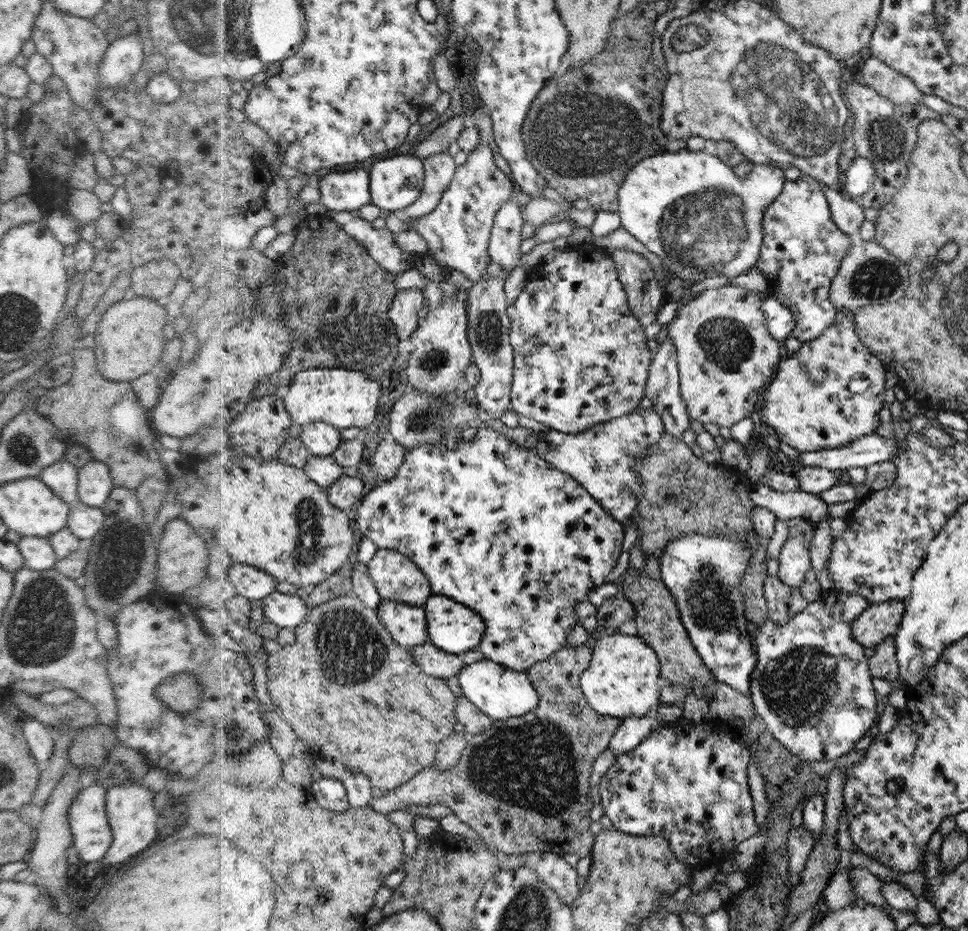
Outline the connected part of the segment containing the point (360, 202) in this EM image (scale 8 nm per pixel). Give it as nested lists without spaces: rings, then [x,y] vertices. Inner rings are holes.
[[[364,168],[327,174],[320,182],[322,200],[330,211],[360,210],[373,202],[372,174]]]

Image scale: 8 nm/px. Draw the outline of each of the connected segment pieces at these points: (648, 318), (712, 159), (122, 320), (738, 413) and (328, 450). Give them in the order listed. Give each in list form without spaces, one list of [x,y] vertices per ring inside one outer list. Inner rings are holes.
[[[617,250],[610,254],[618,268],[619,279],[626,288],[627,302],[636,318],[646,328],[656,320],[656,312],[662,304],[662,290],[656,282],[648,260],[627,250]]]
[[[680,149],[676,152],[656,154],[640,160],[625,176],[618,189],[621,226],[652,254],[657,254],[663,267],[680,280],[688,279],[692,285],[698,280],[718,275],[733,279],[745,274],[759,261],[763,246],[764,210],[783,192],[787,180],[784,169],[770,164],[754,164],[748,175],[736,176],[717,156],[703,151]],[[724,258],[738,258],[738,264],[724,264]]]
[[[137,295],[130,299],[125,300],[121,299],[119,302],[116,302],[115,304],[112,304],[106,312],[104,312],[104,315],[102,316],[98,329],[94,333],[94,341],[96,341],[96,345],[94,347],[93,354],[96,355],[96,366],[98,367],[98,370],[100,371],[100,374],[108,380],[111,381],[133,381],[136,380],[139,376],[142,376],[143,374],[148,373],[152,370],[153,366],[155,364],[158,364],[160,361],[160,358],[162,358],[162,352],[165,350],[166,343],[163,340],[164,339],[164,326],[167,324],[167,317],[168,317],[168,310],[166,309],[165,303],[158,302],[158,300],[150,299],[149,297],[138,297]]]
[[[732,284],[704,290],[694,299],[681,302],[668,327],[668,337],[677,348],[679,392],[690,420],[731,427],[743,418],[756,418],[761,410],[764,392],[779,372],[781,359],[786,358],[784,341],[776,340],[766,326],[763,300],[768,294],[747,291]]]
[[[327,422],[307,424],[303,427],[301,438],[313,457],[332,456],[344,442],[343,431]]]

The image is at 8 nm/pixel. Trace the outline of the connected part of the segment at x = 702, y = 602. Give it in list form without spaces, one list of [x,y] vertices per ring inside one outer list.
[[[753,532],[752,536],[754,540],[738,539],[737,537],[712,537],[706,534],[682,534],[681,538],[675,539],[668,544],[664,554],[660,556],[660,571],[662,571],[662,582],[667,587],[671,594],[675,597],[675,601],[678,603],[680,614],[682,615],[684,626],[687,627],[688,634],[691,637],[691,642],[695,645],[695,649],[703,657],[703,662],[707,665],[708,669],[712,671],[715,675],[716,680],[720,682],[725,682],[728,686],[736,688],[738,692],[744,693],[751,688],[751,674],[755,670],[756,662],[758,661],[758,655],[752,650],[752,637],[750,632],[748,632],[748,622],[744,618],[744,596],[741,590],[741,582],[743,582],[743,574],[748,570],[748,564],[751,564],[752,558],[752,544],[764,544],[764,539],[762,539],[757,533]]]

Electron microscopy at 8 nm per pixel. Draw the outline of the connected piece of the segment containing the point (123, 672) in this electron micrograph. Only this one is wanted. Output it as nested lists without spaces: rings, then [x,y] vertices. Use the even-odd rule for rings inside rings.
[[[151,591],[145,597],[130,602],[113,619],[118,631],[116,650],[109,654],[107,673],[116,695],[118,722],[115,734],[120,744],[137,749],[148,760],[149,768],[181,780],[195,779],[198,772],[213,759],[248,755],[258,743],[269,742],[270,724],[266,722],[262,702],[256,692],[256,672],[243,649],[230,640],[217,640],[203,628],[196,604],[168,591]],[[176,674],[194,674],[204,686],[198,709],[182,714],[156,697],[156,688]]]

